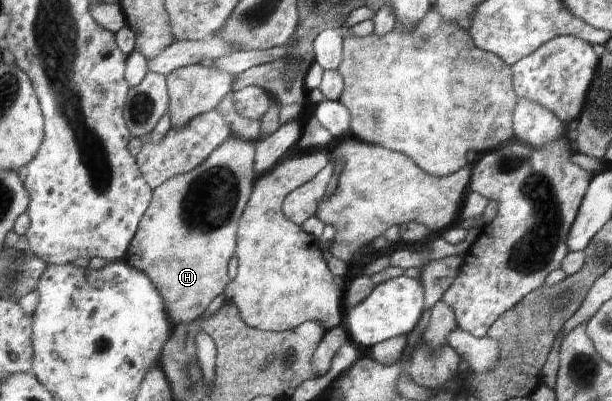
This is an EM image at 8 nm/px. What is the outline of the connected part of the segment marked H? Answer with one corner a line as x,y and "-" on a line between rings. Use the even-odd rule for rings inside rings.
231,136
202,165
188,173
172,177
155,189
155,198
147,214
144,214
126,261
156,282
167,301
168,314
176,324
194,322
229,285
230,278
226,268
236,250
238,220
244,206
248,204
248,196
253,193
255,166
252,164
255,164
256,144
257,142
246,142

